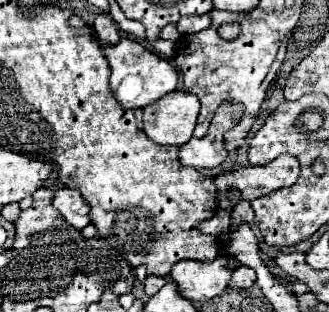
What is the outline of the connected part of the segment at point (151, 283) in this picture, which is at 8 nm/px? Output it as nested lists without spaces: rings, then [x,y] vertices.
[[[147,276],[147,280],[145,280],[145,292],[147,292],[147,296],[153,296],[161,286],[165,286],[167,284],[167,278],[159,278],[159,276]]]

